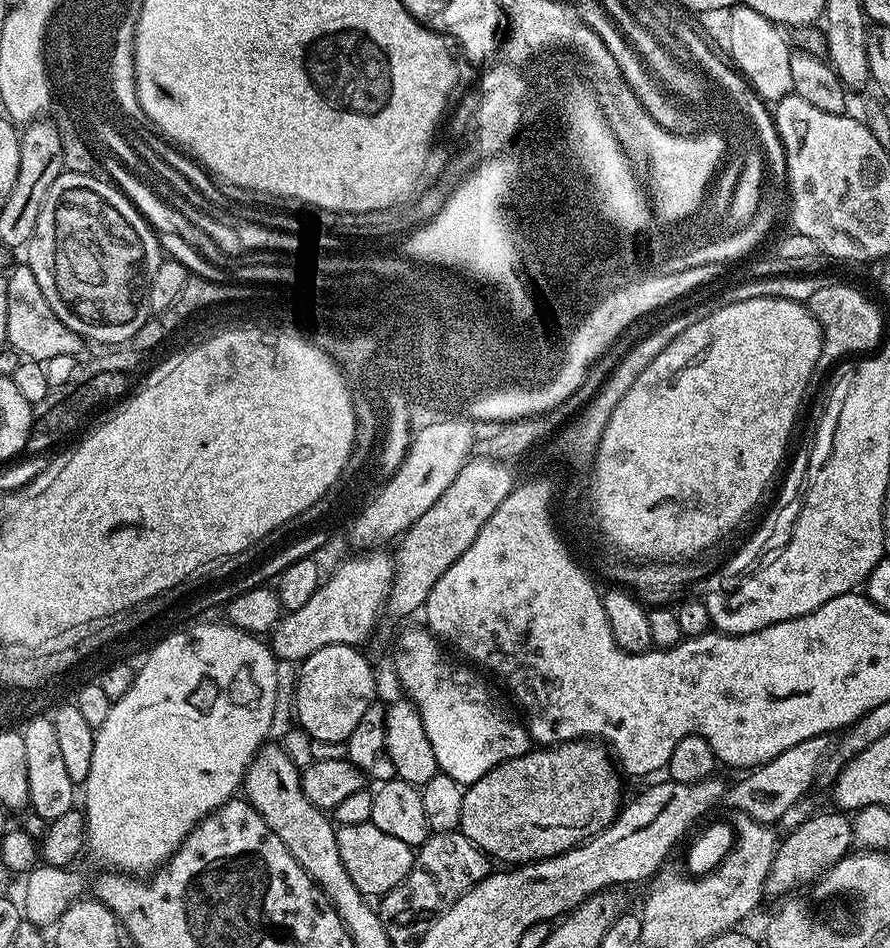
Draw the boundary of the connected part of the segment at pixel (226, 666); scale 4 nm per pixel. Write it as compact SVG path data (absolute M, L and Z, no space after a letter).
M196 622L193 628L188 628L185 632L176 632L173 636L168 636L165 640L160 640L152 648L152 653L144 660L144 665L139 665L136 668L136 677L134 682L130 686L130 690L126 690L126 694L122 694L122 698L112 701L112 709L110 714L106 714L106 722L102 722L102 726L95 729L96 741L94 742L94 755L90 757L90 774L85 778L82 785L82 811L84 813L85 822L87 824L87 851L92 851L96 855L96 860L100 864L105 864L103 867L108 870L115 870L120 874L152 874L157 871L161 866L168 863L168 859L176 853L180 848L180 844L185 840L188 835L196 828L196 825L200 821L205 820L211 812L216 812L221 808L222 805L228 803L229 800L233 799L241 791L244 775L248 772L248 767L252 765L252 761L256 759L256 753L264 747L266 741L269 739L268 736L272 732L272 719L276 716L276 691L280 688L280 672L278 667L278 661L276 655L271 650L271 647L267 643L264 644L259 635L247 632L241 628L235 628L231 622L223 622L224 624L198 624L202 622Z

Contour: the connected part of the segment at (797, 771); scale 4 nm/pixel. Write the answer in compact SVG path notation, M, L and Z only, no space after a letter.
M828 736L806 739L805 742L792 746L789 750L783 751L782 754L776 755L772 760L743 775L746 777L727 789L725 801L738 809L739 813L761 824L777 823L787 808L810 792L809 788L813 782L817 781L819 770L829 750Z

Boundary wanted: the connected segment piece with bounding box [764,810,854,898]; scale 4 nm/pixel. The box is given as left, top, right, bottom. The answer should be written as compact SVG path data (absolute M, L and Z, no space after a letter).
M817 811L808 821L789 831L784 836L785 840L783 837L779 841L776 857L770 866L770 874L764 887L769 897L784 898L797 890L807 889L809 884L813 884L819 876L826 874L826 870L833 868L842 857L853 851L852 820L843 811L831 811Z

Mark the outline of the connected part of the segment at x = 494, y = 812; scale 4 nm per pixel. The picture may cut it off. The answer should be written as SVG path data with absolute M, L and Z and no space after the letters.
M595 738L537 747L494 766L494 770L478 778L478 782L465 787L459 831L493 861L501 860L504 866L519 866L557 856L586 843L614 823L622 807L619 775L613 753Z

